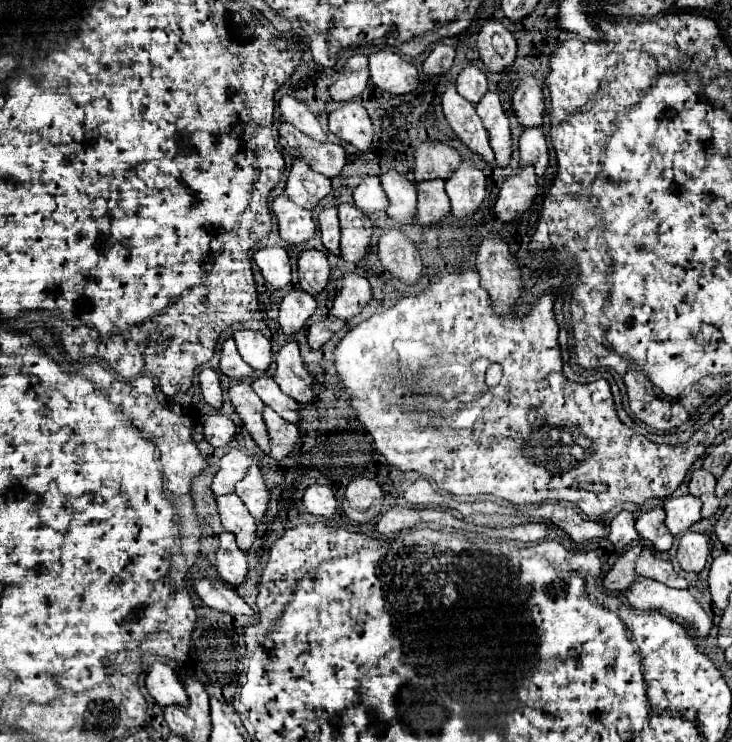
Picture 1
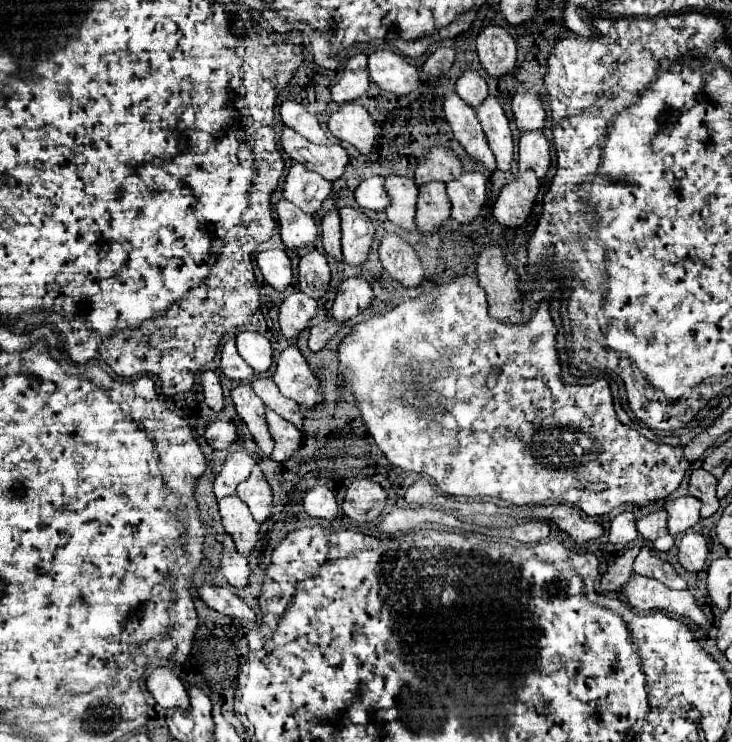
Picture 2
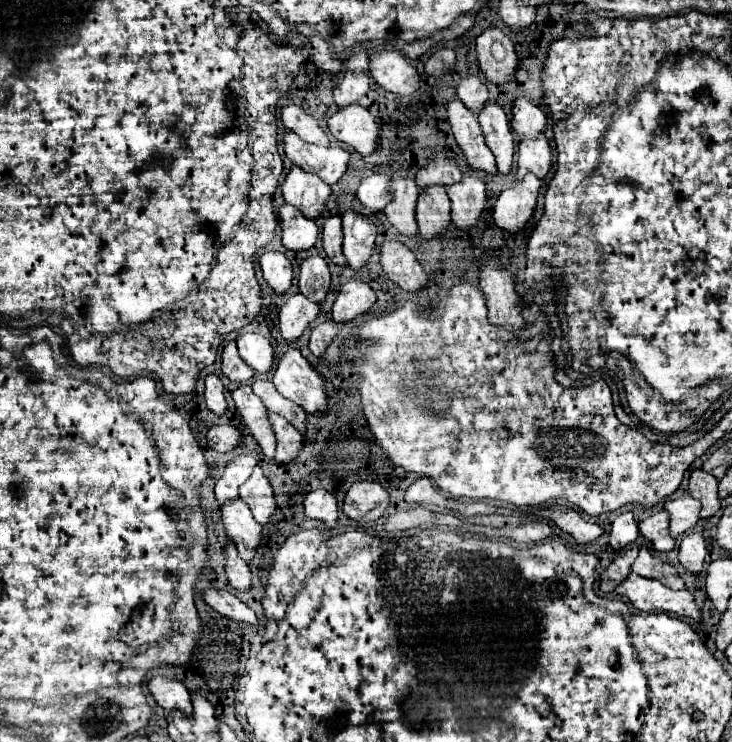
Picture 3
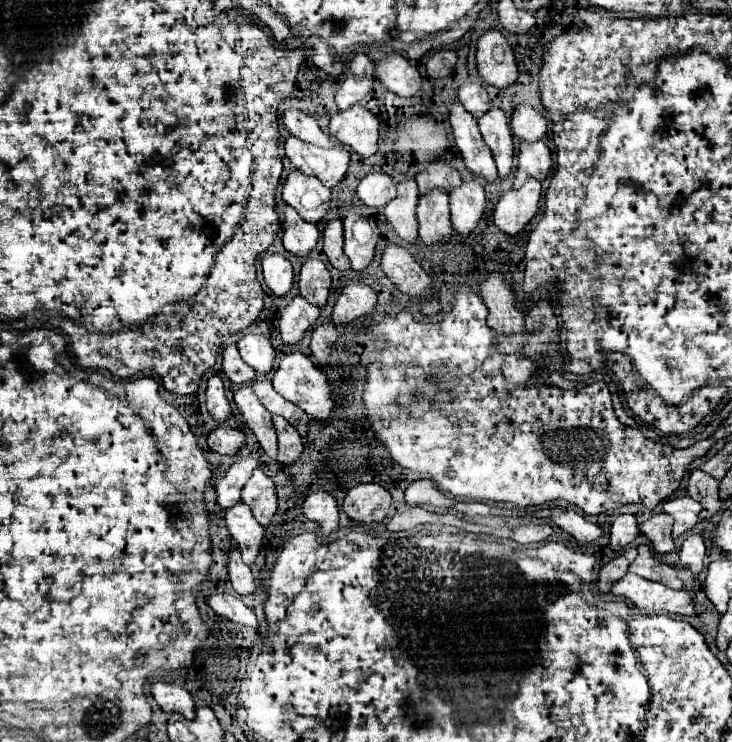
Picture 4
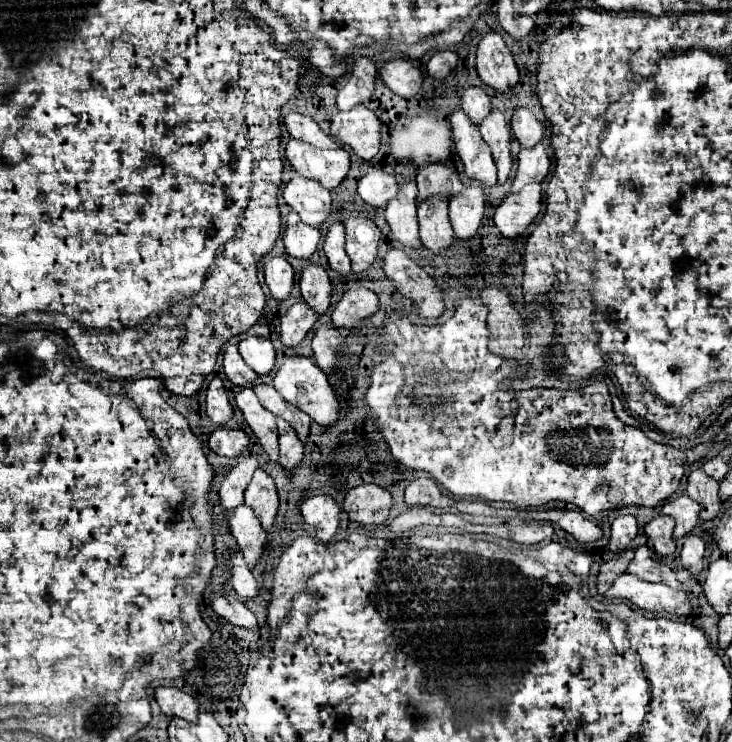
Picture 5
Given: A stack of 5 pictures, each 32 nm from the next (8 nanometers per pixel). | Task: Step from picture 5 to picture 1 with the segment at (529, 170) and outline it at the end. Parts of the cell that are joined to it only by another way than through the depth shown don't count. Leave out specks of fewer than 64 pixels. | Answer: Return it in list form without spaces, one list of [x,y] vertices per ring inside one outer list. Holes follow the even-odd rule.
[[[540,128],[524,130],[518,142],[520,166],[534,166],[538,176],[544,176],[548,166],[548,144]]]

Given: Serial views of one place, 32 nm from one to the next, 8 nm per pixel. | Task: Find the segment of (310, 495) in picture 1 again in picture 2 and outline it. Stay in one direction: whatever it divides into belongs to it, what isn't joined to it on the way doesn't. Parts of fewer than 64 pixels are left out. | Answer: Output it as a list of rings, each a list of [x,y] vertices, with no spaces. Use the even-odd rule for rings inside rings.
[[[318,486],[318,488],[312,488],[310,492],[306,492],[304,510],[312,518],[322,518],[328,522],[334,522],[334,518],[338,516],[336,498],[334,498],[332,490],[328,490],[324,486]]]

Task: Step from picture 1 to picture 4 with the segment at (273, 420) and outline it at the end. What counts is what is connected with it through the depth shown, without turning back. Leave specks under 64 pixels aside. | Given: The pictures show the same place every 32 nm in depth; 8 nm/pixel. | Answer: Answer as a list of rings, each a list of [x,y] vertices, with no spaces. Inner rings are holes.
[[[274,416],[274,428],[278,434],[278,444],[280,444],[278,462],[284,466],[290,466],[300,458],[300,454],[304,450],[302,438],[282,416]]]

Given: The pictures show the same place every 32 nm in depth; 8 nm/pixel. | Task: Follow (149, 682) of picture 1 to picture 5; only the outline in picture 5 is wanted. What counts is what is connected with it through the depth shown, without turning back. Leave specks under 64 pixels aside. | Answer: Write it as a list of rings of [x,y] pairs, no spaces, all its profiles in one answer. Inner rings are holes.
[[[160,686],[156,688],[154,692],[156,696],[156,702],[160,706],[160,710],[170,716],[170,718],[182,718],[182,720],[188,720],[188,722],[196,722],[198,720],[198,714],[200,714],[200,706],[198,702],[182,692],[180,688],[166,688],[166,686]]]

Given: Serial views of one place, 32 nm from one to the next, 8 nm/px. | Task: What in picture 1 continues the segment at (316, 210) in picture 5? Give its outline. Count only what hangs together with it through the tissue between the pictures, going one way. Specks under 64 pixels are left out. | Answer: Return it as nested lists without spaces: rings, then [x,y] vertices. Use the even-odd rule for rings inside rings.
[[[294,160],[284,194],[298,206],[306,210],[314,210],[318,202],[330,194],[330,180],[326,176],[320,176],[318,172],[312,172],[308,164],[302,160]]]

